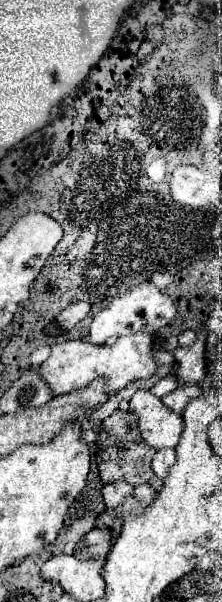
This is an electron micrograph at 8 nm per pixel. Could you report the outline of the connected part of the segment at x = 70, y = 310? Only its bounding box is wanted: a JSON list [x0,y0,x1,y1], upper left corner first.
[56,302,90,330]

